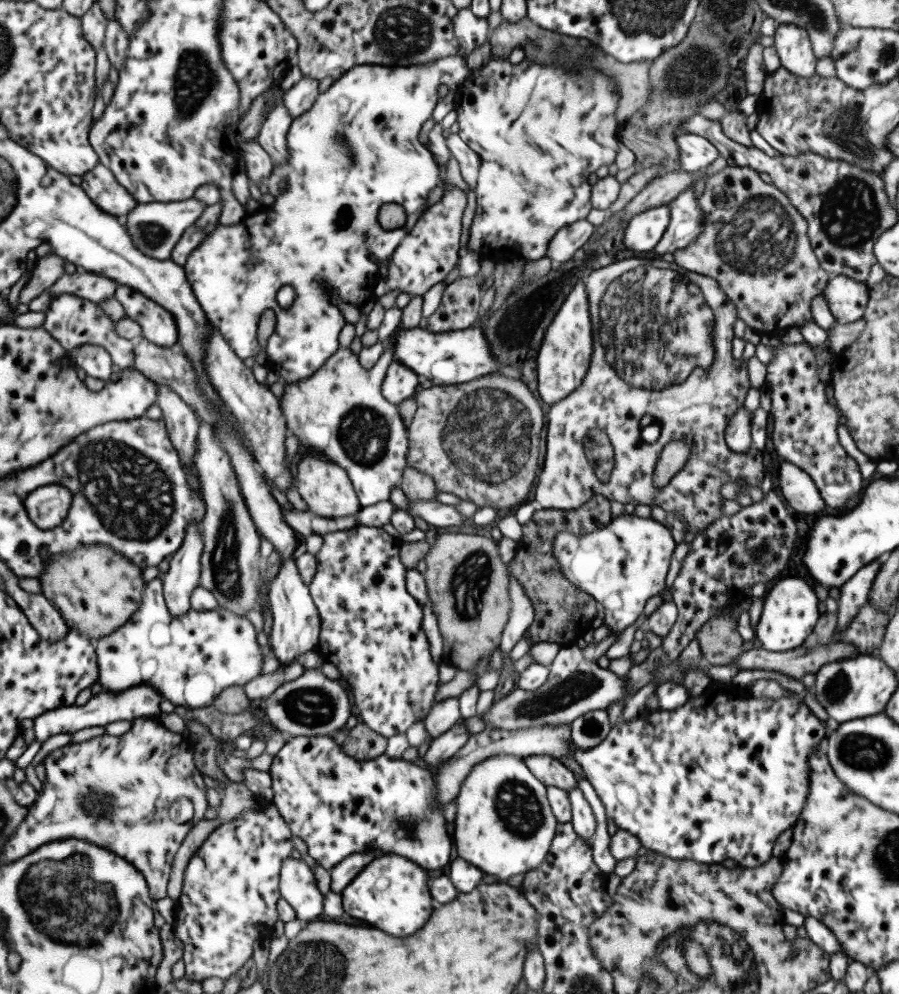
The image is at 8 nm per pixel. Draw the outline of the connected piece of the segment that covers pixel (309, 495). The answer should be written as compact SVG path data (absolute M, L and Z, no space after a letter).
M305 453L298 463L294 477L296 478L295 487L299 495L309 506L310 512L319 517L329 519L348 517L360 512L362 508L346 470L320 455Z

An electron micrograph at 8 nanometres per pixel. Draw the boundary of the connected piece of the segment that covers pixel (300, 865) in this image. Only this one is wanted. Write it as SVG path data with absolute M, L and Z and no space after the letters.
M290 856L283 860L279 876L279 889L281 897L291 904L298 919L307 923L322 918L325 896L320 893L316 885L313 868L308 866L302 859L294 859Z

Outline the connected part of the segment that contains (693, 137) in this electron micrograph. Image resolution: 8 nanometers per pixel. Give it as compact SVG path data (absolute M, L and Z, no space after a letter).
M677 133L680 171L686 174L706 170L722 154L707 138L699 134Z

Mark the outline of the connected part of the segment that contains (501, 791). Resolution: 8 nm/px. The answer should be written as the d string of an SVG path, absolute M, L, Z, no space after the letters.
M502 753L475 764L455 798L457 811L451 825L451 833L458 857L477 866L483 873L496 876L500 883L506 883L510 876L522 872L528 874L540 867L548 858L550 843L559 824L552 814L547 790L545 784L531 773L523 757L518 755Z

